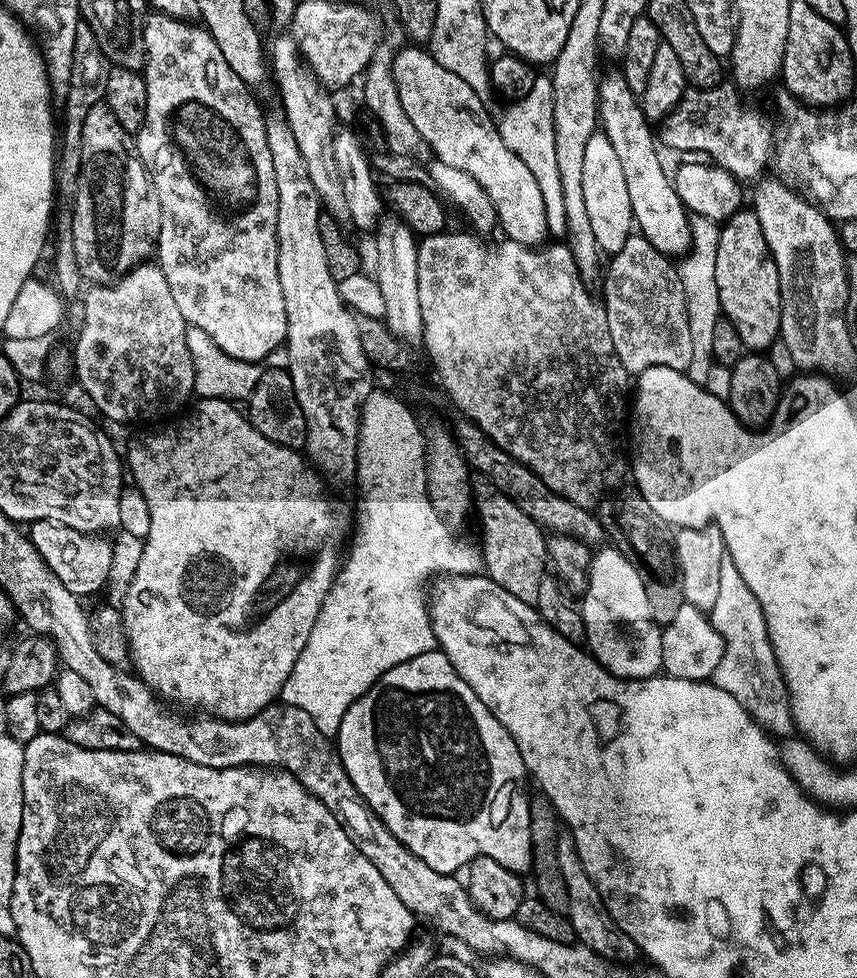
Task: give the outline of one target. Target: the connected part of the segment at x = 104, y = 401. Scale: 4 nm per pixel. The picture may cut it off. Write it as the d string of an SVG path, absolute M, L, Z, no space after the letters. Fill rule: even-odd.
M159 263L137 264L119 280L89 289L82 296L84 317L80 320L80 333L76 336L74 376L80 379L93 406L116 424L136 424L139 420L159 421L179 413L193 399L196 371L190 358L190 346L186 346L188 328L174 303L174 294L170 294L170 286L166 286L166 274L162 274Z

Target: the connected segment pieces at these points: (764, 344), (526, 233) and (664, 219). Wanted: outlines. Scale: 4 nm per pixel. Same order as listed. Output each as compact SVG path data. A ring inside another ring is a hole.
M741 210L730 219L723 221L718 238L718 258L714 262L714 278L718 282L721 313L732 323L745 349L760 354L777 343L780 334L778 266L766 246L766 238L762 234L762 226L758 222L755 211Z
M420 46L409 47L391 57L391 73L411 131L428 143L435 159L466 171L485 188L507 239L519 244L543 245L549 231L542 190L538 190L538 182L534 182L534 174L526 170L526 164L509 144L502 142L497 121L484 105L485 97L462 82L458 74L450 74L450 70L439 65L428 50Z
M623 71L608 72L605 76L603 73L599 77L598 124L618 153L626 177L626 191L630 193L632 219L639 235L646 237L650 246L654 246L654 250L662 255L683 257L692 246L690 213L678 198L669 173L668 176L664 173L664 164L660 161L661 149L653 125L644 116L641 101L632 93L630 86L626 86Z

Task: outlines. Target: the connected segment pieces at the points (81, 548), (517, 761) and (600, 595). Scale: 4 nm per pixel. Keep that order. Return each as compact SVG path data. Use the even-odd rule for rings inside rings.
M40 520L29 525L28 537L54 576L75 596L87 598L96 593L112 572L114 552L103 535L80 532L53 524L50 520Z
M433 650L420 654L417 657L410 658L409 661L393 666L390 670L386 670L346 710L346 714L340 723L340 729L336 731L334 743L336 748L339 749L342 766L345 767L350 782L356 788L356 795L376 813L377 818L388 827L390 834L394 838L398 838L398 842L405 844L422 862L426 862L426 866L430 866L430 870L438 870L449 874L455 873L457 871L455 869L456 848L460 851L461 858L468 860L468 862L475 861L477 856L485 856L486 858L494 858L494 862L498 866L517 874L527 873L531 869L530 814L532 810L529 797L527 795L524 797L524 792L520 789L520 783L523 782L524 776L526 780L526 769L522 762L522 754L518 750L514 738L510 738L510 734L502 726L502 722L498 722L498 718L494 718L494 714L490 714L488 707L480 701L478 694L474 694L474 690L470 690L470 686L466 686L466 682L456 673L454 666L448 661L444 652Z
M605 546L591 557L588 587L582 597L582 615L587 651L611 676L641 680L661 671L662 628L650 618L649 596L634 566L614 547Z

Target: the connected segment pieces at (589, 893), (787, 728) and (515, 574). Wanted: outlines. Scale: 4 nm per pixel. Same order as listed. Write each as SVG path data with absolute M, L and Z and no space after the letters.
M571 834L557 835L556 858L558 870L561 871L562 878L565 879L566 894L568 895L566 915L572 928L576 931L576 940L609 962L628 962L624 960L632 960L638 956L636 943L612 921L606 906L600 901L600 895L590 874L586 874L586 870L582 866L580 855L576 852L576 843Z
M727 558L719 567L719 593L710 619L724 644L720 660L711 674L711 683L736 698L765 732L776 738L791 737L794 725L788 691L774 658L764 615L754 594L750 594L750 588L742 582L737 567Z
M479 474L473 475L470 480L472 486L472 498L474 501L474 516L480 519L480 540L484 543L484 548L482 547L482 568L486 573L488 579L492 580L498 586L502 586L502 590L506 590L510 594L514 594L514 598L518 598L522 602L527 604L535 605L536 599L538 598L538 586L541 580L545 579L546 576L546 536L542 531L541 527L537 525L534 521L530 519L526 514L522 512L515 505L515 503L507 497L506 494L500 492L497 486L491 484L488 477Z

